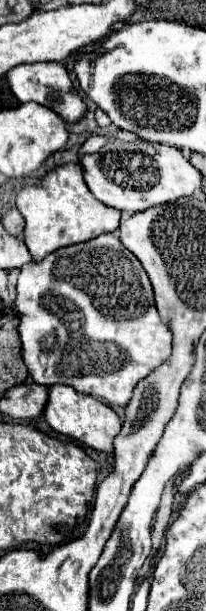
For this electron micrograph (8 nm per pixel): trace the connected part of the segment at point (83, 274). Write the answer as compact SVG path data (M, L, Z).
M104 233L90 241L68 245L50 253L40 263L26 263L18 275L16 311L20 315L22 357L32 379L46 387L56 383L70 385L110 405L124 407L136 383L168 359L172 349L172 333L154 307L148 275L140 267L140 261L120 243L116 233Z

